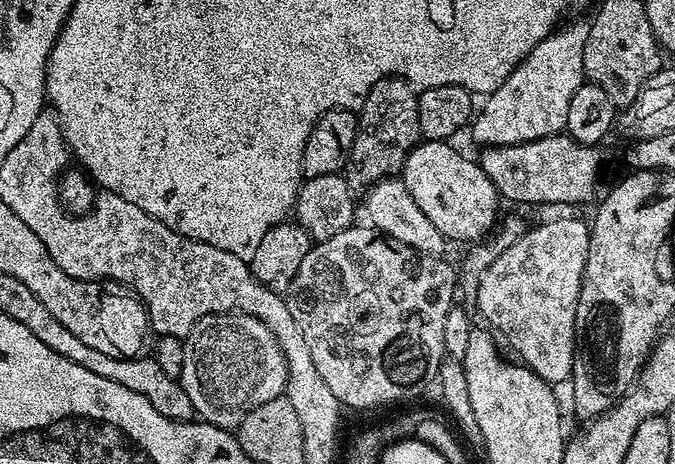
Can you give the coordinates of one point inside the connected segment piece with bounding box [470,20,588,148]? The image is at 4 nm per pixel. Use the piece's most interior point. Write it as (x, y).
(533, 102)

